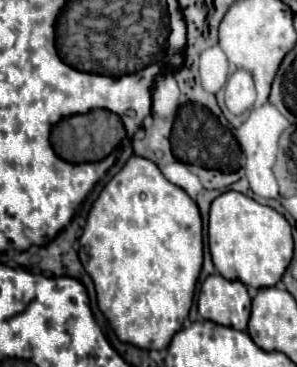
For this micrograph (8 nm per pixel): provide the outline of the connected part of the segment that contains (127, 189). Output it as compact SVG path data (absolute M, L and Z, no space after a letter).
M131 155L93 203L79 243L79 259L95 283L99 309L115 335L141 349L165 349L189 313L203 265L203 227L195 201L181 187L169 183L153 161Z

